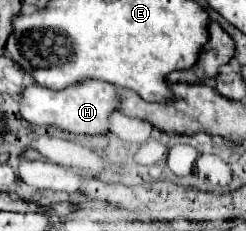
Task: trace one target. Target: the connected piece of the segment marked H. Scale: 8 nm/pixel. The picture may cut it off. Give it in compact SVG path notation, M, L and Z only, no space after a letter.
M80 81L80 85L70 85L62 91L54 91L54 89L46 89L42 85L30 85L24 89L24 93L20 95L20 115L34 123L34 125L52 125L58 127L62 131L70 131L70 133L88 133L88 135L96 135L96 133L104 133L108 129L108 117L116 111L118 107L118 91L114 85L104 83L104 81Z

